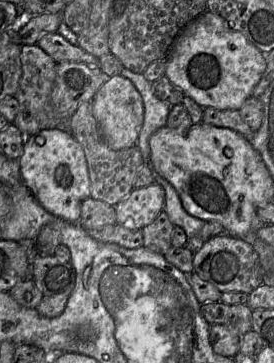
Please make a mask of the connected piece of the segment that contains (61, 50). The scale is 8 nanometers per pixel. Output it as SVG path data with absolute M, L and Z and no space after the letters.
M57 32L42 35L37 40L36 45L43 49L56 63L69 61L99 67L99 58L87 53L78 45L70 44Z

